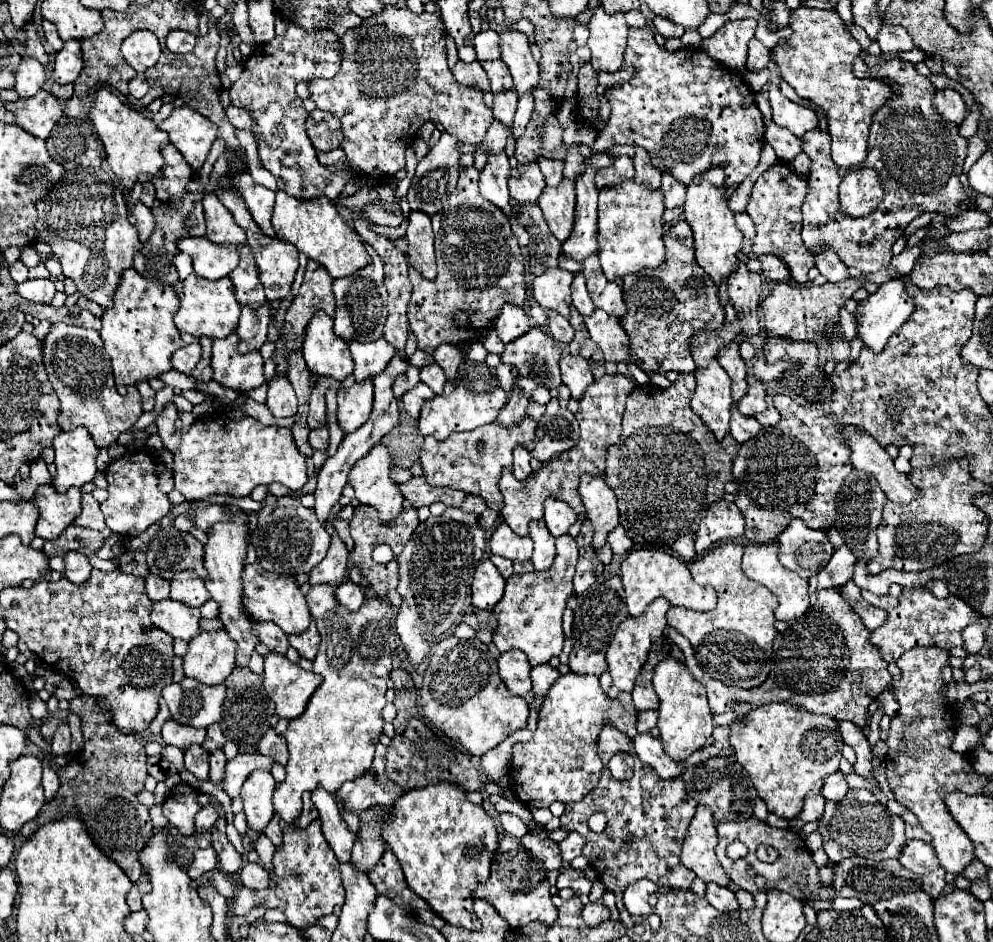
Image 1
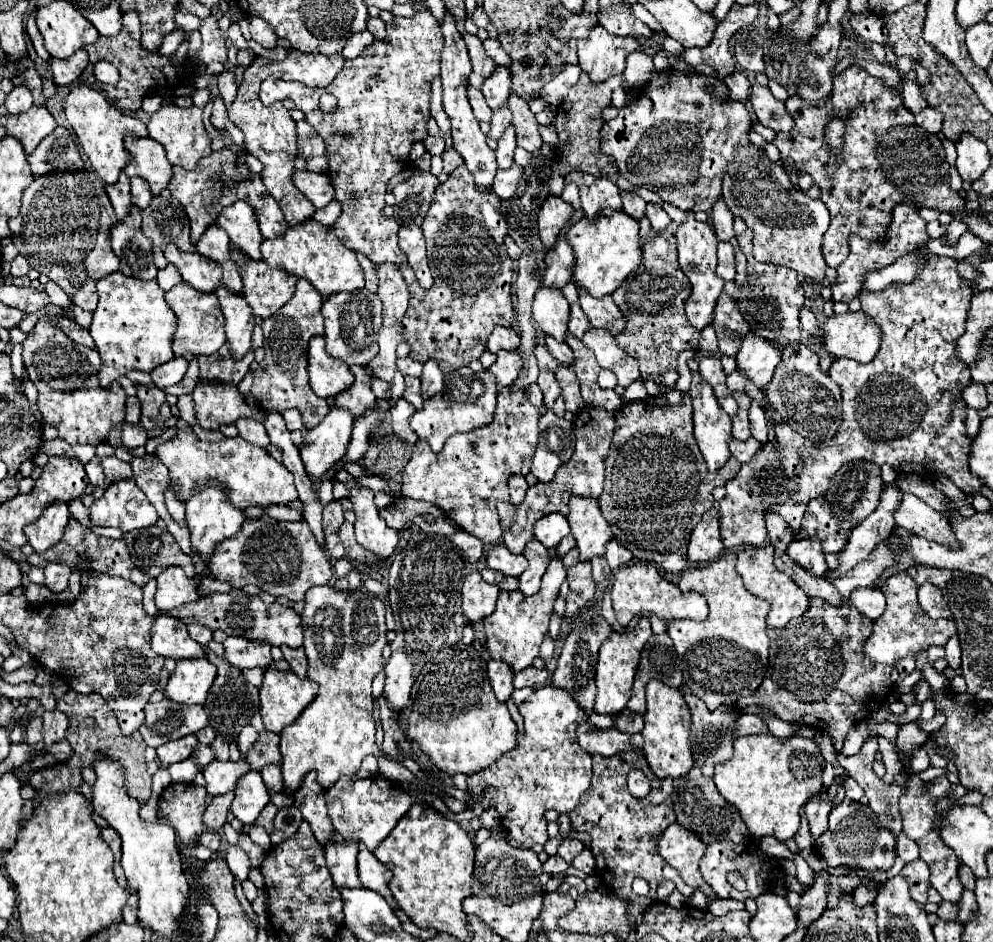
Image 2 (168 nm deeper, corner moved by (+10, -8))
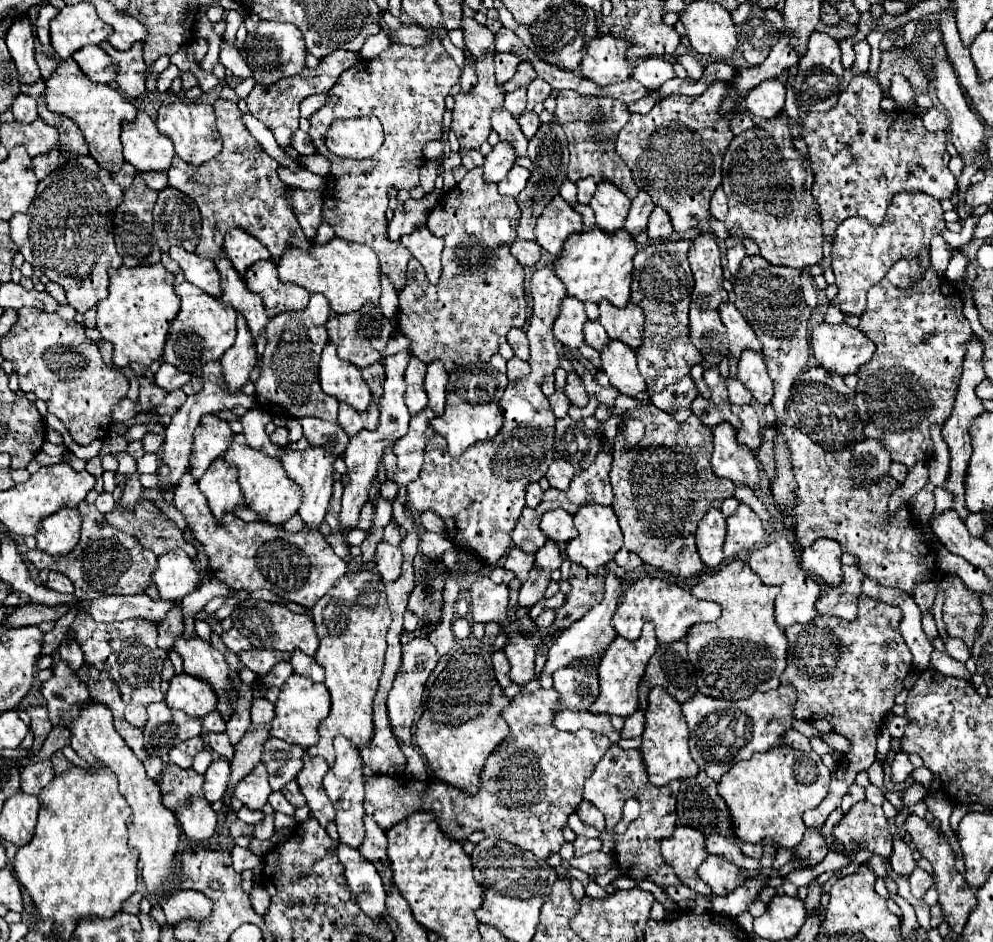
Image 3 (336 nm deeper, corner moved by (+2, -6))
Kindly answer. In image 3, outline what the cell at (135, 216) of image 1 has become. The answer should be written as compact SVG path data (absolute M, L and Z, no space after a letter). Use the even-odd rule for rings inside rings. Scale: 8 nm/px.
M124 163L118 173L112 173L112 179L114 179L122 189L128 189L128 187L132 185L134 173L136 173L136 169L134 169L130 163Z

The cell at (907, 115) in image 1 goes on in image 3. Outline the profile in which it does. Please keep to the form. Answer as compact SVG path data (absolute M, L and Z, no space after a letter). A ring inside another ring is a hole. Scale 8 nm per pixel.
M868 73L856 75L848 89L840 93L838 103L834 109L826 113L808 113L800 125L796 125L796 135L806 141L808 145L808 157L812 163L814 171L814 185L812 185L812 195L820 207L820 217L822 217L822 229L824 237L828 241L834 241L834 229L848 217L860 215L868 219L870 223L882 223L884 213L890 205L890 199L894 193L900 191L924 191L932 197L952 197L954 193L954 175L948 169L950 155L946 151L946 133L930 133L924 127L918 131L918 117L912 111L906 109L896 109L892 113L884 113L880 109L880 101L884 99L884 91L878 85L874 77ZM938 179L946 179L946 185L938 187Z

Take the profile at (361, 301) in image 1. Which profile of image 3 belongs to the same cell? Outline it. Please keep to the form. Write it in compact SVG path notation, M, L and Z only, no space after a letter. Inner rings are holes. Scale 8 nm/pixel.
M370 303L350 315L332 315L326 323L326 331L328 331L330 343L336 345L340 359L356 365L358 369L364 369L368 365L374 365L380 359L380 351L386 347L392 335L392 325L382 315L382 307Z

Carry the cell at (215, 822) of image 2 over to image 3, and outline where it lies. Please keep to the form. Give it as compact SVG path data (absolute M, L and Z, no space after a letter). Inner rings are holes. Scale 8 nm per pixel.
M270 723L268 725L250 725L246 729L240 743L234 745L236 753L232 759L230 787L236 787L236 783L254 769L254 765L262 757L262 749L264 749L264 743L268 737L270 737Z

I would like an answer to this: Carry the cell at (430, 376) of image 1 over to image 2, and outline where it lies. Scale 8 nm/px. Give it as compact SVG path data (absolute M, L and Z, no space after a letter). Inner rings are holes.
M406 377L406 389L402 395L408 403L412 403L416 409L422 409L422 393L420 393L420 379L418 377Z

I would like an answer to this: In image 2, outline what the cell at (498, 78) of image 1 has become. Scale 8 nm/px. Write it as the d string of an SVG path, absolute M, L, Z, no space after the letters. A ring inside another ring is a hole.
M464 33L462 35L466 45L468 45L468 51L470 51L470 61L472 61L472 73L468 77L468 83L476 89L482 87L482 83L490 77L490 73L494 73L494 61L490 61L490 57L486 57L484 49L482 49L482 41L476 37L476 35L470 35L470 33Z

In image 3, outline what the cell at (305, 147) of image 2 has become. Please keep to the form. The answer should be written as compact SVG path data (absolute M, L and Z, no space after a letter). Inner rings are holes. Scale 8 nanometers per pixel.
M300 129L292 135L290 147L294 147L294 149L298 151L298 155L312 155L312 153L316 153L316 149L314 149L308 133L304 133L304 131L300 131Z

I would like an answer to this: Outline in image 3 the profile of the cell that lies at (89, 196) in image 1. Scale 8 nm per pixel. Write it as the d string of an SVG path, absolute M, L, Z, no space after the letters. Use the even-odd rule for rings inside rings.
M90 155L88 157L76 157L62 163L58 171L52 171L46 179L38 183L36 197L28 209L26 215L14 215L10 219L12 239L18 243L20 253L24 259L38 269L42 275L46 275L50 281L58 283L68 303L78 311L86 313L88 309L96 307L98 301L106 299L108 295L108 269L110 267L122 267L122 259L116 251L114 237L112 237L112 215L122 201L122 187L112 181L110 173L102 169Z

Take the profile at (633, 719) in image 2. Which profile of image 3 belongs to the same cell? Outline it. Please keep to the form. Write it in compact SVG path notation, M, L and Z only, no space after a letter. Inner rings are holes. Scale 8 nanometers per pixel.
M636 711L630 717L626 717L626 723L624 723L624 729L620 731L620 737L634 739L634 737L640 737L642 731L644 731L644 713Z

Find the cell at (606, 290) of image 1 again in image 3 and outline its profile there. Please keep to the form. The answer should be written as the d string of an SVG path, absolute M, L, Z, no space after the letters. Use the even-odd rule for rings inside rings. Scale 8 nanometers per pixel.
M602 301L598 307L600 307L600 325L606 329L608 337L622 341L636 351L642 343L644 331L642 309L632 301L626 305L626 309L618 309L608 301Z

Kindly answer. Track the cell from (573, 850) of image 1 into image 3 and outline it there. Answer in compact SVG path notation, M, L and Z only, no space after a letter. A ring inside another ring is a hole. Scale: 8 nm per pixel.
M576 837L574 841L574 853L580 857L580 855L586 855L586 853L592 853L592 851L598 851L602 847L600 839L586 839L586 837Z

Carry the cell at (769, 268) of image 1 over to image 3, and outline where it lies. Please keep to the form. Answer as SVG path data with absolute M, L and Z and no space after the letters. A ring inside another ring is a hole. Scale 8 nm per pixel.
M738 243L738 245L734 245L732 249L728 249L728 255L726 255L726 259L728 259L728 271L730 271L730 275L736 275L736 271L738 271L738 267L740 267L740 261L744 259L744 245L742 243Z

